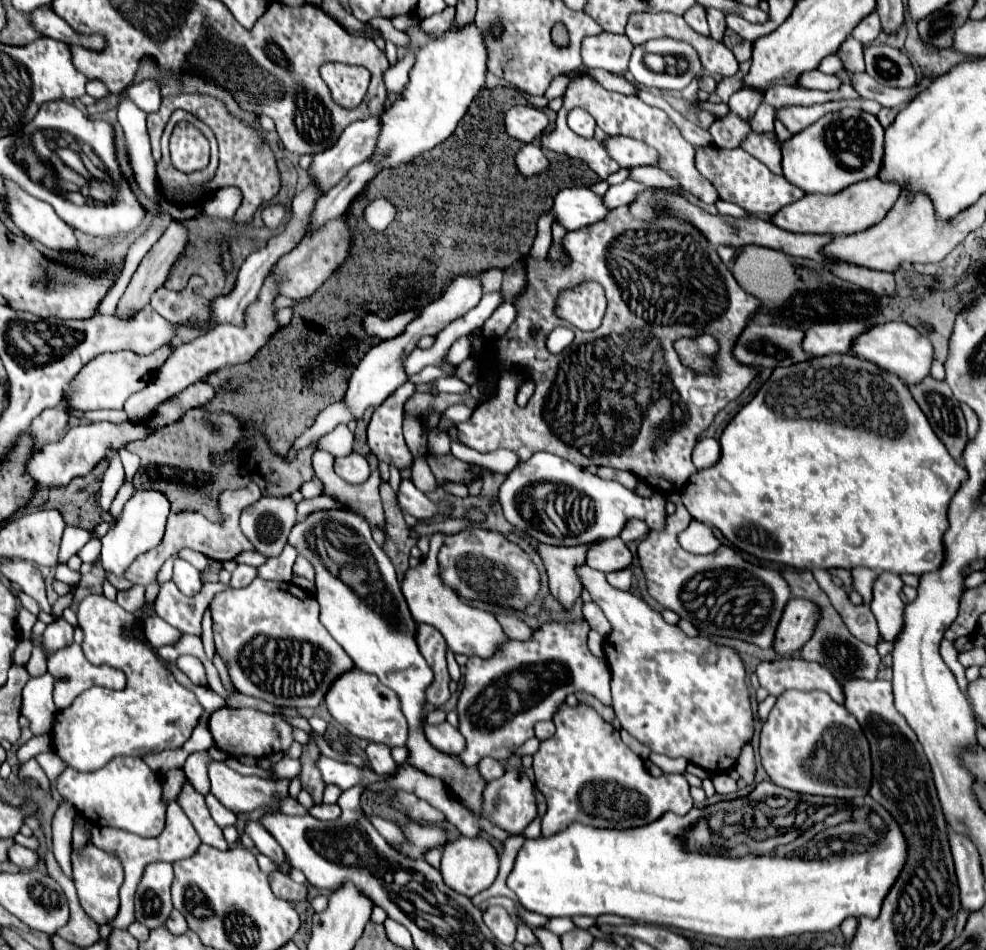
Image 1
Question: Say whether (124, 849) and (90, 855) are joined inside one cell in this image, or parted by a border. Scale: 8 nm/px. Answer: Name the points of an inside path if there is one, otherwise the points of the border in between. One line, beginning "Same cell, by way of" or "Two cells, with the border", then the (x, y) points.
Two cells, with the border (91, 843), (107, 853), (114, 854), (115, 857), (119, 858), (123, 866), (124, 881), (120, 888), (119, 912), (112, 921), (107, 923)

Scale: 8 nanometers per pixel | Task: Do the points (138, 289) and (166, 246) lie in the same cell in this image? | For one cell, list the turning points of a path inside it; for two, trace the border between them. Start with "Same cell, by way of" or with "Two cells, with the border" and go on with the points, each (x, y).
Same cell, by way of (148, 266)

